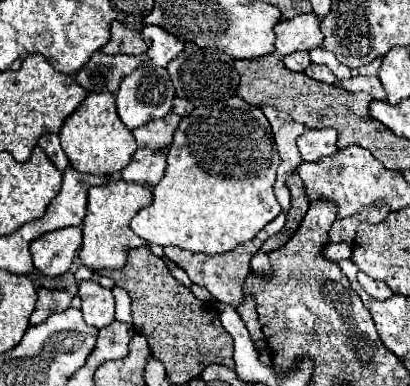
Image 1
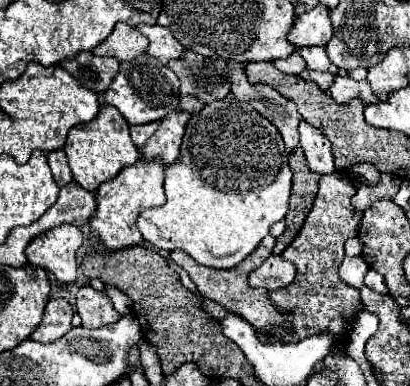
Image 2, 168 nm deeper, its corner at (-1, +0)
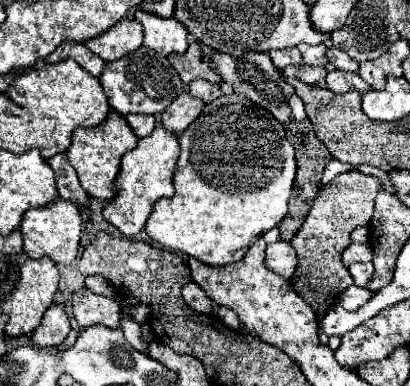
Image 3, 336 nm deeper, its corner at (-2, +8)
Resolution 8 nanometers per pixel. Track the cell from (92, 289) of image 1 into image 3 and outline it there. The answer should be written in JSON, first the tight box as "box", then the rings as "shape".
{"box":[72,288,122,328],"shape":[[[82,288],[72,296],[72,316],[80,328],[102,324],[106,328],[120,326],[122,308],[114,298],[92,294],[88,288]]]}

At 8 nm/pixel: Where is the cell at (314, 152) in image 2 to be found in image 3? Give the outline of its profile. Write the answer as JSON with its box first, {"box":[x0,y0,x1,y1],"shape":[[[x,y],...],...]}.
{"box":[288,94,306,120],"shape":[[[294,94],[290,100],[288,100],[288,106],[290,106],[290,110],[292,110],[292,116],[296,118],[296,120],[304,120],[306,118],[306,112],[304,112],[304,104],[302,104],[302,100]]]}

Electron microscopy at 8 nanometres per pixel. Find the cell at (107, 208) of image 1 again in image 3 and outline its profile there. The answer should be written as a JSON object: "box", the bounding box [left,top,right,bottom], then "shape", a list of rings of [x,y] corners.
{"box":[104,122,180,236],"shape":[[[160,122],[158,126],[152,130],[150,136],[140,138],[138,146],[130,152],[126,152],[122,156],[122,168],[120,174],[116,178],[116,186],[118,186],[118,196],[104,208],[104,218],[114,224],[124,236],[136,236],[150,212],[156,200],[164,198],[164,196],[172,196],[174,194],[174,186],[172,186],[172,176],[174,176],[174,168],[176,168],[176,160],[180,154],[180,144],[178,144],[178,136],[168,132]]]}

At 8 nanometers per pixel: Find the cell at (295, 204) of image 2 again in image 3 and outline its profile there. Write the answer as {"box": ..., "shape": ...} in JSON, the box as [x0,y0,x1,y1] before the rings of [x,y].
{"box":[280,118,330,242],"shape":[[[306,118],[302,122],[298,120],[290,120],[286,124],[286,136],[290,140],[290,144],[294,146],[296,150],[296,164],[298,164],[298,172],[296,172],[296,180],[294,180],[294,188],[292,188],[292,196],[290,196],[290,210],[288,210],[288,216],[280,222],[280,238],[290,242],[294,238],[294,234],[300,230],[304,218],[308,216],[316,196],[318,196],[318,188],[320,188],[320,180],[322,180],[322,172],[324,172],[324,166],[330,162],[330,152],[328,148],[316,138],[314,134],[314,128],[312,128],[312,122]]]}

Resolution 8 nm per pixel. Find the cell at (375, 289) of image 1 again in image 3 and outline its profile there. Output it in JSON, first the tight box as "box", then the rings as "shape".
{"box":[348,262,374,286],"shape":[[[360,262],[360,264],[350,264],[348,270],[350,270],[352,278],[354,278],[354,284],[358,284],[358,286],[366,286],[366,282],[372,278],[374,266],[372,266],[372,262],[366,262],[366,264]]]}

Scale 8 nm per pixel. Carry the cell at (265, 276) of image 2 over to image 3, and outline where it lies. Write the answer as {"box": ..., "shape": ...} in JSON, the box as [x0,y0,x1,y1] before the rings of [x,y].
{"box":[266,240,298,278],"shape":[[[278,240],[266,248],[266,262],[272,272],[284,278],[292,278],[298,264],[294,248],[290,246],[290,242],[284,242],[284,240]]]}

